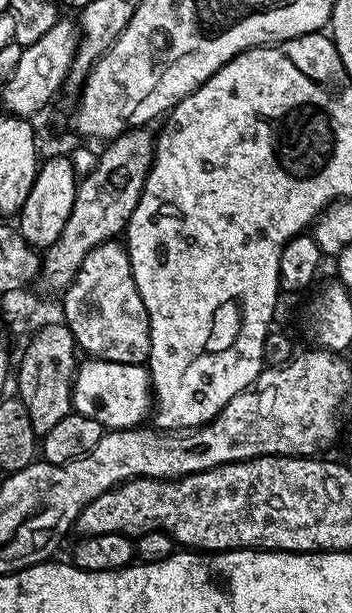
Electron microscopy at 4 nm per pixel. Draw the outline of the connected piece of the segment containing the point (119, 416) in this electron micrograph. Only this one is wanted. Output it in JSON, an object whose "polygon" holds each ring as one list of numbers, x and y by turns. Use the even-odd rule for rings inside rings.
{"polygon":[[86,359,74,371,73,412,96,419,103,430,133,429,152,413,152,390,150,370,145,364,112,363,97,359]]}

